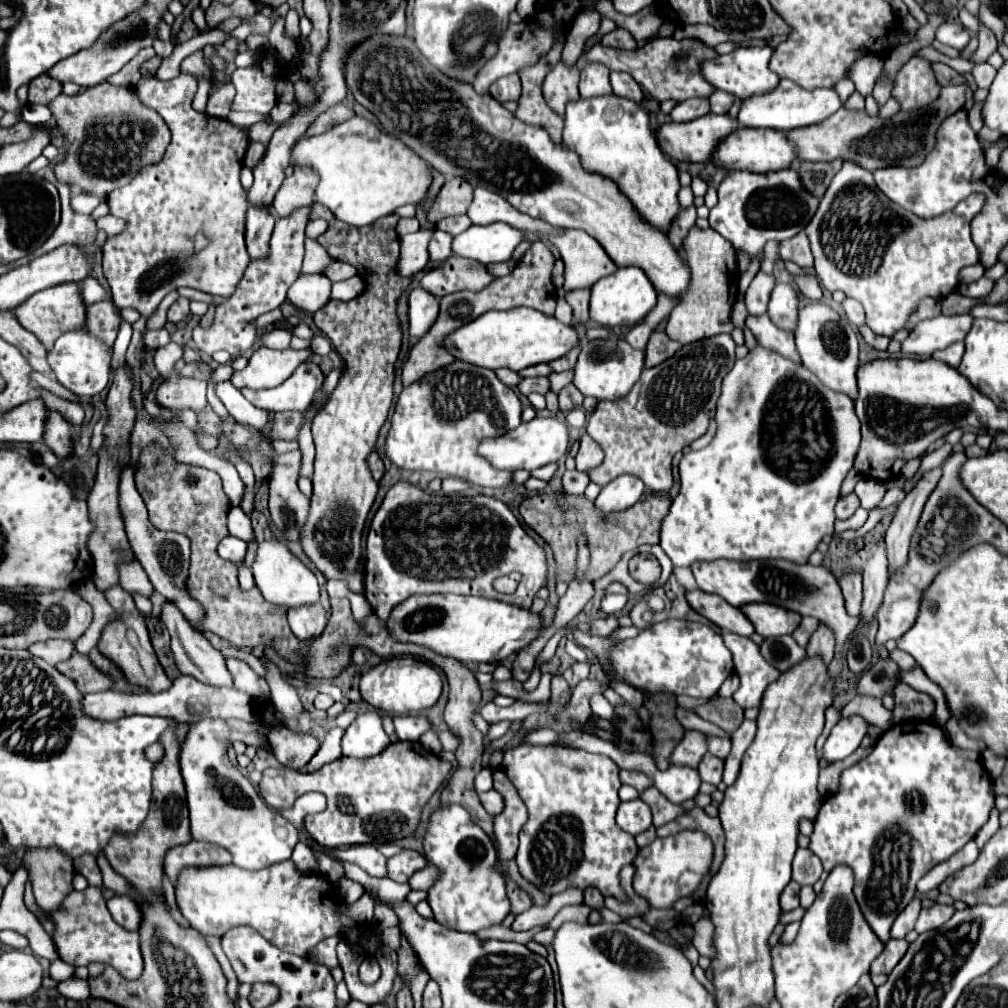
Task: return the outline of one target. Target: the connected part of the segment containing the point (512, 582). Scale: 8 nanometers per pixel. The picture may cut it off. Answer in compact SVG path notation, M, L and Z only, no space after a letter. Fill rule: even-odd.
M511 573L499 578L499 582L495 582L495 590L499 590L499 592L505 592L505 594L513 593L517 589L520 581L521 575L518 573Z

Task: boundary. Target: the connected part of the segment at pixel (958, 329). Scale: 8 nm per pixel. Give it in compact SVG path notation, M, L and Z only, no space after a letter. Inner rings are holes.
M937 316L919 322L901 344L901 354L907 356L931 356L935 350L945 350L949 344L959 342L971 330L973 318L961 316Z

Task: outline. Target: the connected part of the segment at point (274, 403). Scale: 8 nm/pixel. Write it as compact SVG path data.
M303 362L295 372L281 384L269 390L241 390L241 394L261 410L281 412L281 410L299 410L303 412L311 402L325 376L313 362Z

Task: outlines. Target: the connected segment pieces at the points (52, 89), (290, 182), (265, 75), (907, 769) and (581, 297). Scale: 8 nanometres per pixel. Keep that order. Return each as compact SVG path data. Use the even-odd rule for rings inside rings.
M43 74L29 82L29 102L31 104L49 104L55 96L61 94L61 82Z
M295 166L293 176L285 178L279 192L273 198L273 208L279 218L291 216L295 210L313 204L313 192L317 186L317 176L309 168Z
M259 62L249 68L237 68L231 74L231 82L237 88L231 110L269 114L271 108L277 104L273 76L285 78L287 70L275 68L269 62Z
M903 722L883 732L867 758L843 770L837 792L819 810L809 848L819 856L825 872L831 872L839 864L853 870L853 892L861 912L879 940L887 942L893 920L915 896L917 880L975 838L979 828L989 820L993 806L991 776L983 768L979 752L951 744L943 728L933 722Z
M589 288L583 290L571 290L565 294L565 300L573 308L573 318L577 322L587 322L589 320Z

